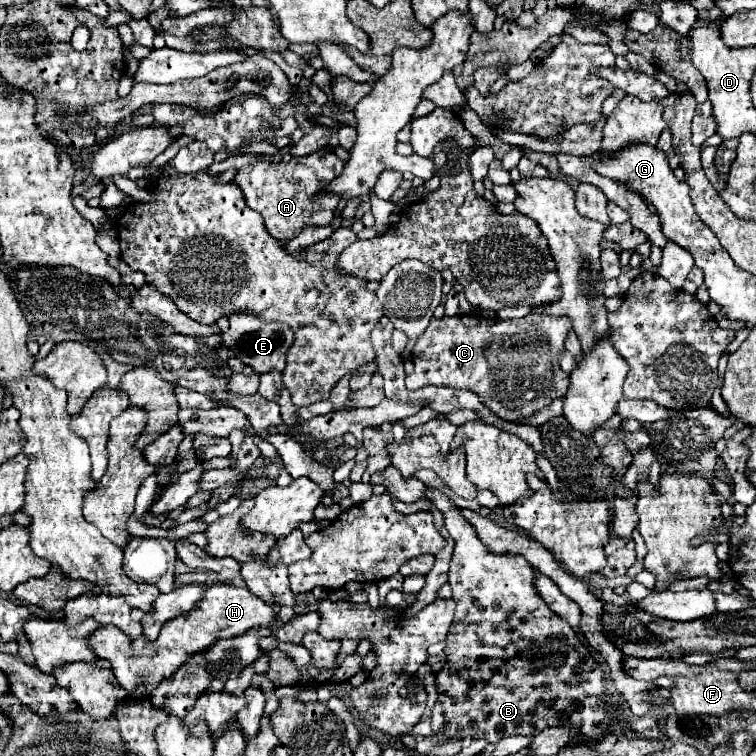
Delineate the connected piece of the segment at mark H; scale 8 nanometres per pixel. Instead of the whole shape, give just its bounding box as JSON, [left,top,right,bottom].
[90,583,278,695]

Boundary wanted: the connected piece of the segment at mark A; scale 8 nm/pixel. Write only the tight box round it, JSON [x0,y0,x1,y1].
[234,151,344,241]

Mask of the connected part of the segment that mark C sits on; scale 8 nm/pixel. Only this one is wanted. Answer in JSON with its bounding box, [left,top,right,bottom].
[406,307,572,421]

